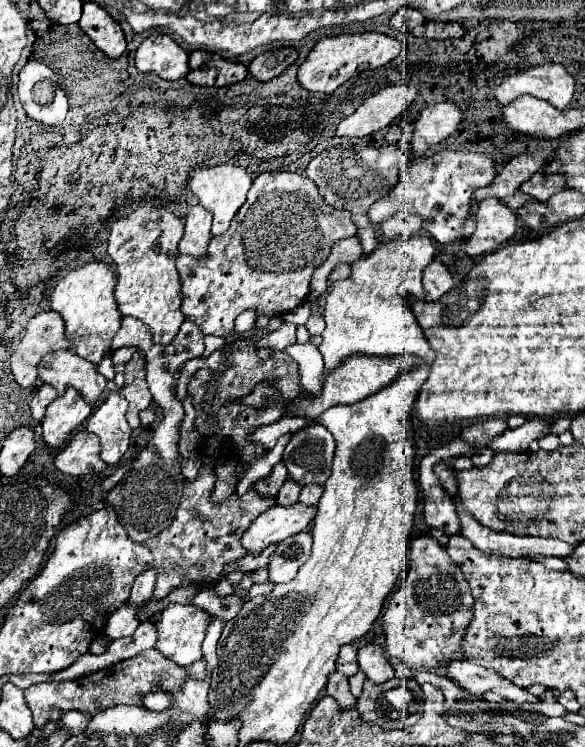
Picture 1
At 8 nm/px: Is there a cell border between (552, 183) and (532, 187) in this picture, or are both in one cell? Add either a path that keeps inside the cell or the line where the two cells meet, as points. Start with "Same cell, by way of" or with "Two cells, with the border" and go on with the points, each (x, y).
Same cell, by way of (544, 191)

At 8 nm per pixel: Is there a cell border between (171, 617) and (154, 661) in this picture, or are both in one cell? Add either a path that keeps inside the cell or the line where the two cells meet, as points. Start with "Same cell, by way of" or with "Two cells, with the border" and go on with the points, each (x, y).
Two cells, with the border (156, 648), (168, 659), (174, 661), (175, 664), (184, 667), (189, 667), (203, 658)

